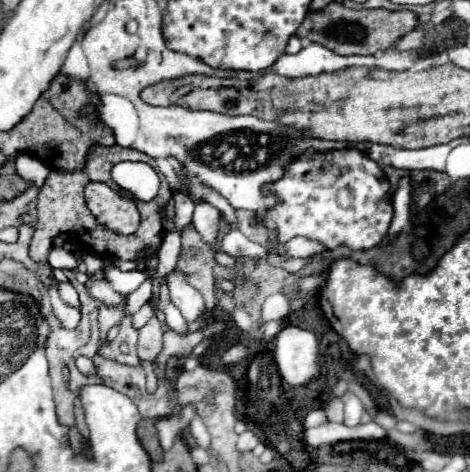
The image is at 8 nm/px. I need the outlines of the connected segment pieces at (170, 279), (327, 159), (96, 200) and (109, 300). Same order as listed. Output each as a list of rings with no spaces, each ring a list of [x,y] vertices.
[[[169,273],[165,279],[167,279],[167,285],[169,285],[173,305],[183,313],[185,319],[193,321],[203,309],[203,297],[179,273]]]
[[[363,149],[301,153],[283,167],[281,179],[263,185],[263,195],[273,195],[277,203],[265,213],[257,213],[251,225],[277,229],[283,245],[293,237],[305,237],[319,241],[327,249],[345,245],[353,251],[365,251],[375,247],[391,225],[393,195],[389,189],[383,169]]]
[[[89,181],[85,185],[85,203],[99,225],[119,235],[131,235],[139,227],[139,211],[135,201],[121,197],[105,183]]]
[[[89,281],[87,287],[89,287],[91,295],[105,305],[117,305],[121,301],[121,295],[117,291],[113,291],[107,281]]]

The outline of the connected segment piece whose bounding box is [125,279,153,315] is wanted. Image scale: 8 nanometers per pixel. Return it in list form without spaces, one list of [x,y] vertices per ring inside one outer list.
[[[146,279],[138,289],[128,295],[127,305],[125,306],[125,313],[127,315],[134,315],[142,305],[150,300],[153,288],[151,279]]]

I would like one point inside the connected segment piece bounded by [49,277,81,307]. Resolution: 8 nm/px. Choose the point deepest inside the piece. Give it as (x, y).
(66, 290)

